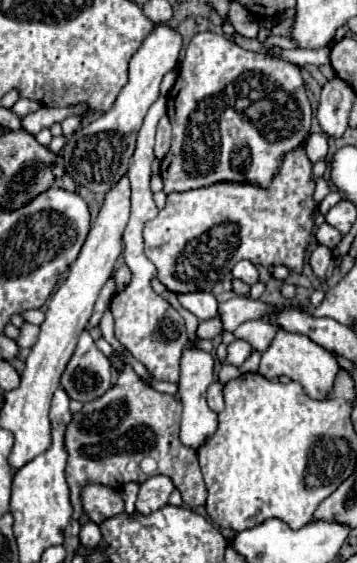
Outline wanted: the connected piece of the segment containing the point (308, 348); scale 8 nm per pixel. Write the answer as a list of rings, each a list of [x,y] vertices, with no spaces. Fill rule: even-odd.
[[[278,328],[278,332],[276,332],[274,340],[270,342],[268,350],[262,352],[258,374],[262,374],[264,378],[274,378],[274,376],[286,374],[288,378],[300,382],[310,398],[324,398],[330,392],[330,388],[332,388],[332,382],[336,378],[338,368],[340,366],[334,360],[334,356],[328,350],[324,350],[322,346],[312,342],[304,334],[286,332],[286,330]]]

